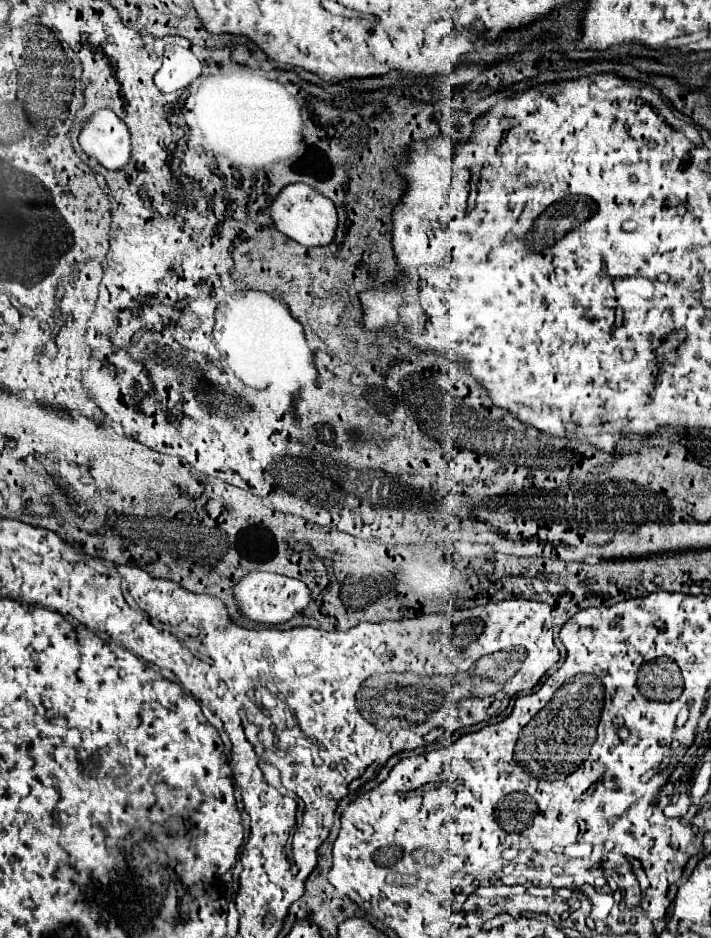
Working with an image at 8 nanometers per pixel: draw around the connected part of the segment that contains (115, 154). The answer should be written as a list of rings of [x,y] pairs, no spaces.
[[[99,110],[83,126],[79,142],[87,156],[97,158],[109,170],[119,170],[129,164],[131,134],[125,122],[111,110]]]

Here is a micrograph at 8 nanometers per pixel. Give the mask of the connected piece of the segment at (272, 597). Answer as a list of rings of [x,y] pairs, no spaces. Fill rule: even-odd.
[[[253,572],[251,576],[245,576],[235,588],[235,602],[241,614],[255,622],[263,624],[281,624],[291,620],[295,614],[299,614],[307,602],[307,586],[299,580],[287,578],[287,576],[277,576],[277,574],[263,574],[263,572]]]

